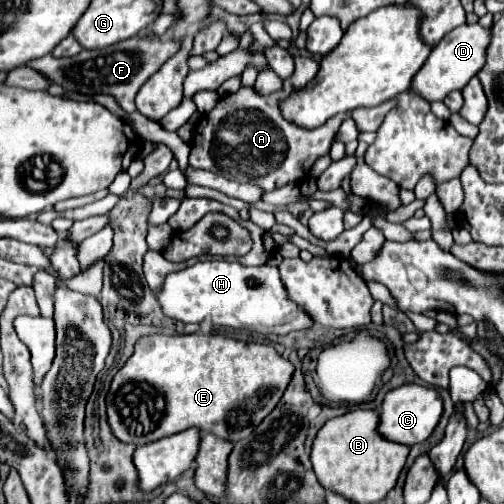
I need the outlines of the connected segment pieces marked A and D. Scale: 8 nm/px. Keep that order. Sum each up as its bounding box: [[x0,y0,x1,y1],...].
[[189,54,347,192],[411,24,489,102]]

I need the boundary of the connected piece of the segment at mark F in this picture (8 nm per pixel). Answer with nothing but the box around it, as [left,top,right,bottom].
[29,34,181,112]

